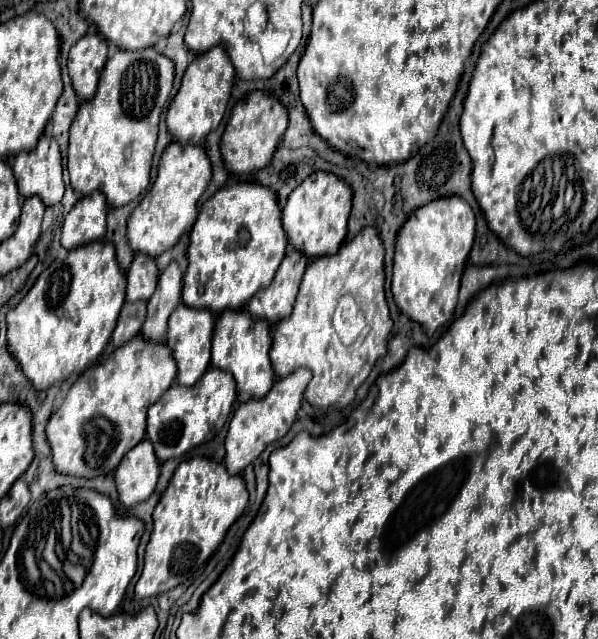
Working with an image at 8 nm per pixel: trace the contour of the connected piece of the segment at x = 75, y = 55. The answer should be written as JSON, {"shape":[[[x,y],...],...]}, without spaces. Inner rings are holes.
{"shape":[[[100,34],[82,36],[68,56],[68,72],[80,100],[88,100],[98,86],[100,72],[108,58],[108,44]]]}

